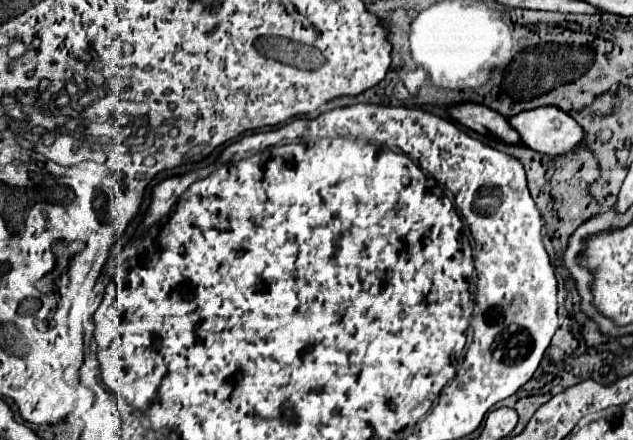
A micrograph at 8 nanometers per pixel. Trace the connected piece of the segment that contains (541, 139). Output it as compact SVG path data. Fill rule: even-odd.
M540 107L540 109L532 109L532 111L522 111L514 117L510 117L508 121L520 133L522 143L538 153L556 157L556 155L574 153L580 147L584 147L584 139L586 139L584 129L568 113L560 111L558 107Z

